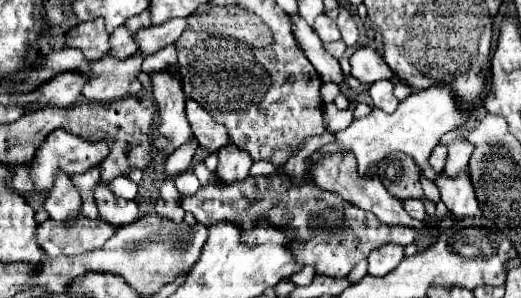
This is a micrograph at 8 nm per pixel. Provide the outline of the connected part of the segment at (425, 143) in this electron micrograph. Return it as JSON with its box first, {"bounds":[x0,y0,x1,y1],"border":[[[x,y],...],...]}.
{"bounds":[320,69,492,181],"border":[[[486,69],[482,73],[482,77],[486,79],[486,87],[484,87],[484,93],[480,95],[480,101],[476,101],[474,107],[462,109],[460,103],[458,103],[458,97],[452,93],[452,89],[448,85],[444,85],[444,87],[436,85],[436,87],[430,87],[430,89],[424,89],[424,91],[416,91],[408,99],[404,99],[400,103],[400,107],[392,115],[388,115],[388,113],[384,113],[384,111],[374,107],[370,111],[370,115],[366,115],[362,119],[354,119],[348,129],[336,133],[336,141],[334,143],[324,145],[320,149],[320,155],[328,153],[328,151],[350,151],[358,159],[358,173],[364,175],[366,169],[372,163],[378,163],[386,155],[390,155],[394,151],[400,151],[400,153],[410,155],[420,165],[422,175],[426,179],[436,181],[436,171],[428,165],[428,157],[430,157],[432,149],[440,143],[442,135],[462,127],[474,115],[476,107],[480,107],[484,103],[484,97],[488,97],[488,93],[490,93],[492,71]]]}

